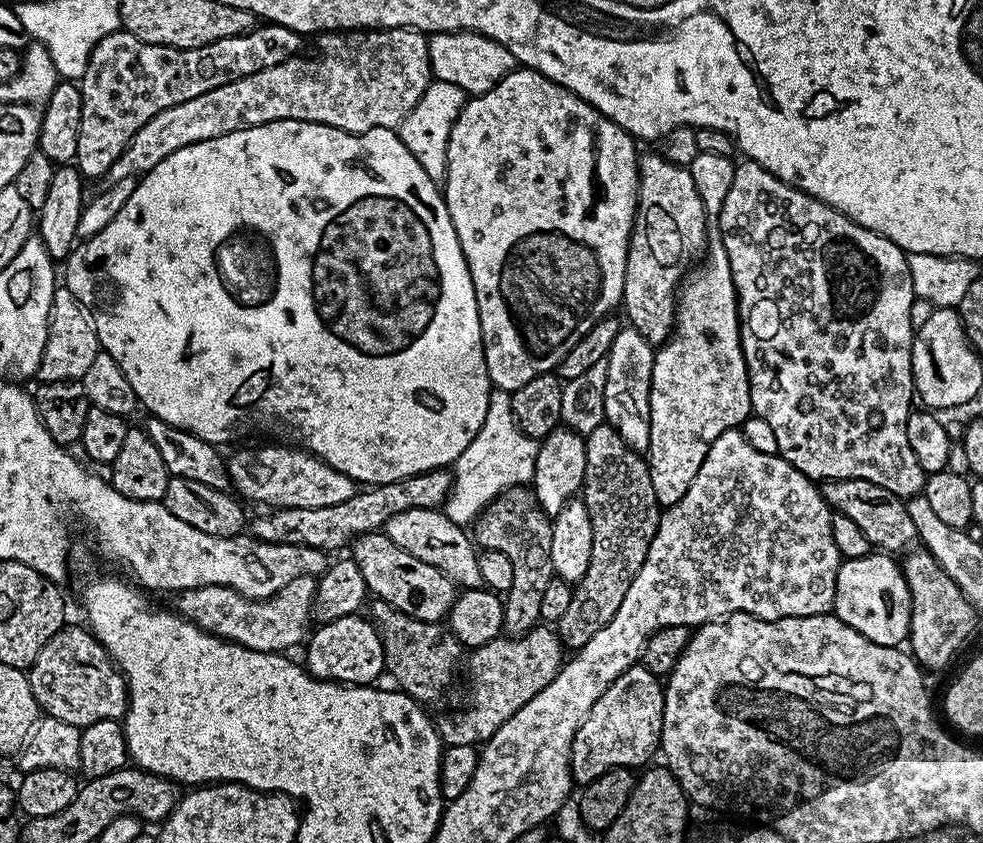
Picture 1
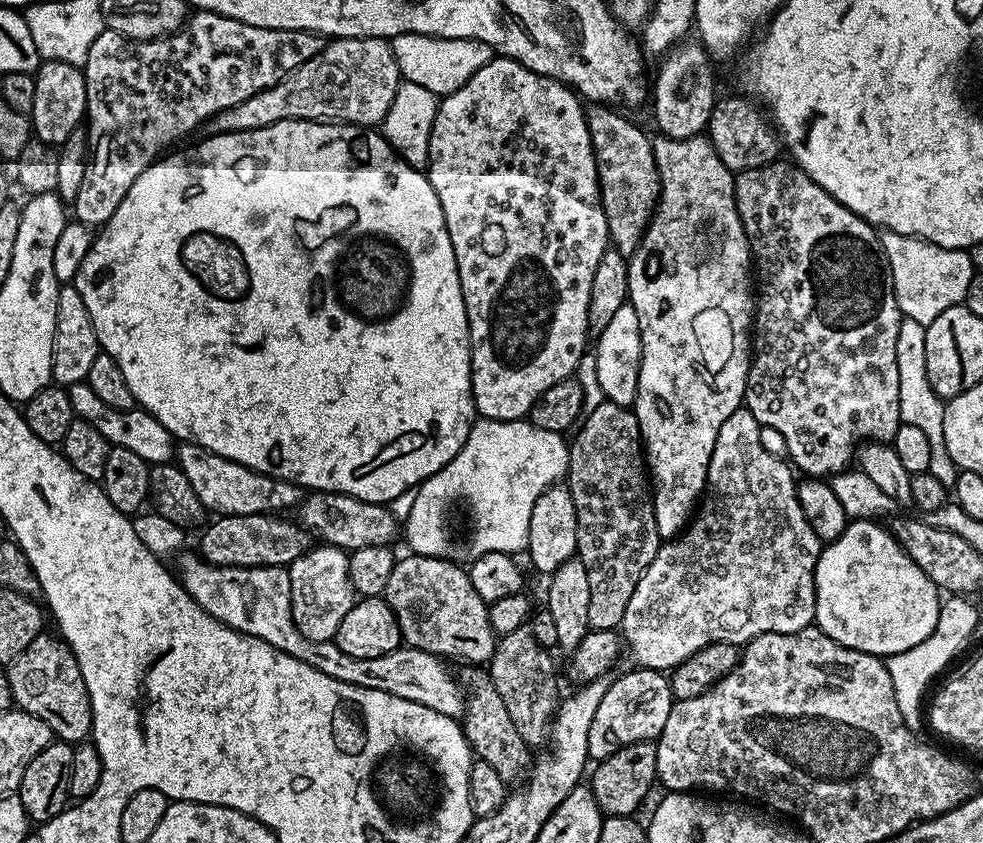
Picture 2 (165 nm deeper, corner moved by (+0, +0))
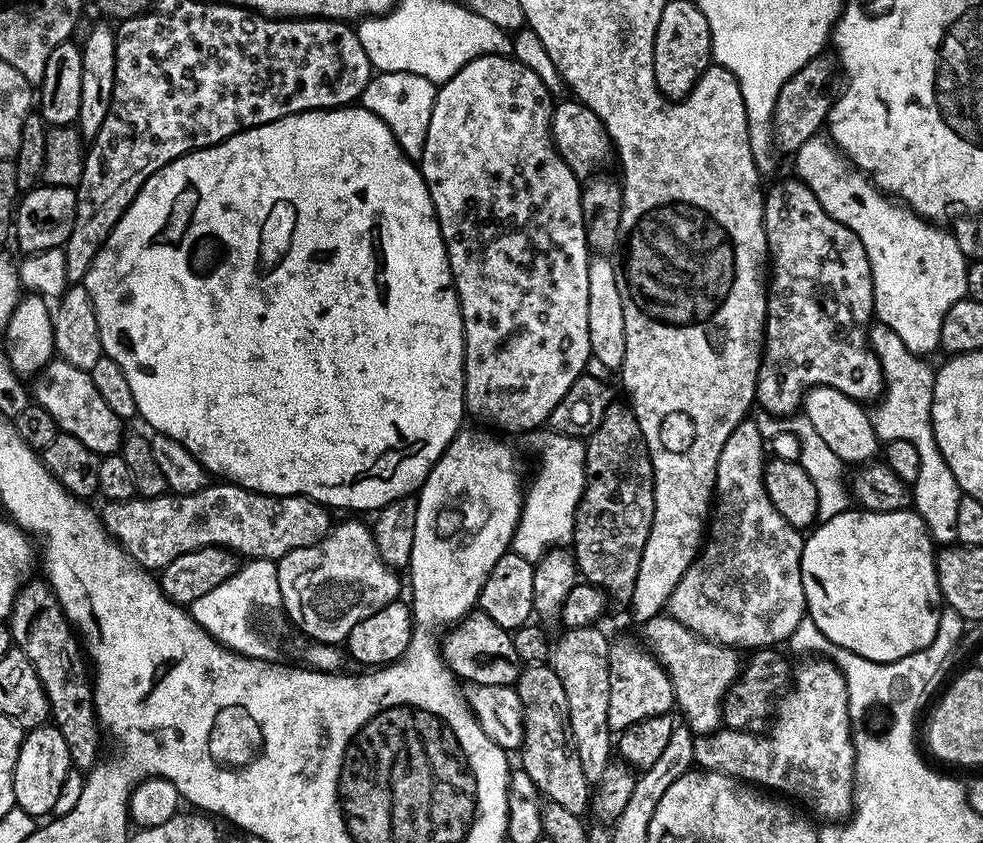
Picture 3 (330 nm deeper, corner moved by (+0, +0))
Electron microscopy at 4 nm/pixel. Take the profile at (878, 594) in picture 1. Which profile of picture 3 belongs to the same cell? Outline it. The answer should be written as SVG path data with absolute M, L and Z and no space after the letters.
M847 510L837 517L817 523L807 533L802 550L802 590L806 594L806 615L822 630L826 639L837 648L845 648L847 652L858 654L874 662L894 662L898 658L906 658L915 652L921 652L938 634L940 613L942 611L942 597L940 583L936 573L936 552L932 538L926 530L926 522L914 510L903 512L865 512L863 510Z

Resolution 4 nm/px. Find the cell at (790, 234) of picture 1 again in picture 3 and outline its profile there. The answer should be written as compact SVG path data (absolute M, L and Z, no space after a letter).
M799 178L784 180L764 197L764 229L768 239L772 285L766 288L768 314L764 321L764 347L756 375L755 403L763 411L779 418L795 413L801 407L805 391L825 384L842 390L852 400L875 401L884 390L884 375L878 358L868 342L868 327L873 323L872 275L866 250L854 230L842 226L814 198Z

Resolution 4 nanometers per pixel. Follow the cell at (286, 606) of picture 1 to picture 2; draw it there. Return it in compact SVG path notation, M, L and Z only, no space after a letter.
M316 546L287 565L290 574L292 617L298 630L307 640L335 641L338 626L342 626L342 618L350 614L354 593L350 582L348 557L349 553L343 548Z

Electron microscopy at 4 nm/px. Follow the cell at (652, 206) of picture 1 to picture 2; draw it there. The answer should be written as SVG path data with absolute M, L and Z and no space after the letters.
M608 106L587 109L588 129L600 175L600 201L606 214L608 239L626 258L640 245L640 237L660 203L660 175L652 153L653 141L632 120Z

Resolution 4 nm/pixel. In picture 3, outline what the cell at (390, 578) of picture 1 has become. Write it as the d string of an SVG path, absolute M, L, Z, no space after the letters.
M473 610L455 626L447 629L448 637L442 640L444 663L461 681L468 680L469 685L512 686L521 674L522 665L514 650L512 632L498 626L494 618L485 612Z

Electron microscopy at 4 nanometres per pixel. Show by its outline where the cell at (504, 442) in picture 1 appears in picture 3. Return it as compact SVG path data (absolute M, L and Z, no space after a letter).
M551 430L545 433L540 440L540 469L537 470L532 485L527 485L524 493L524 506L520 509L520 521L512 535L511 551L533 562L541 560L551 548L571 545L576 511L584 493L585 441L574 436L561 436Z

